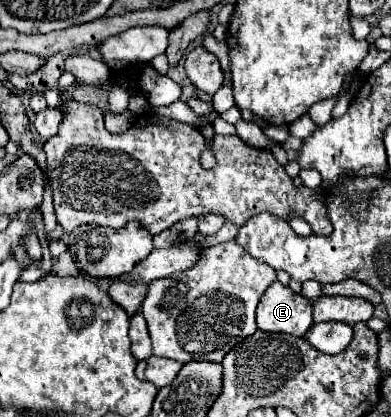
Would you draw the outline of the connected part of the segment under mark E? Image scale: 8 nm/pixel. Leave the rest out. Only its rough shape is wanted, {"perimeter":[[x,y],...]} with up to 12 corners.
{"perimeter":[[273,281],[259,299],[257,327],[303,337],[311,301]]}

